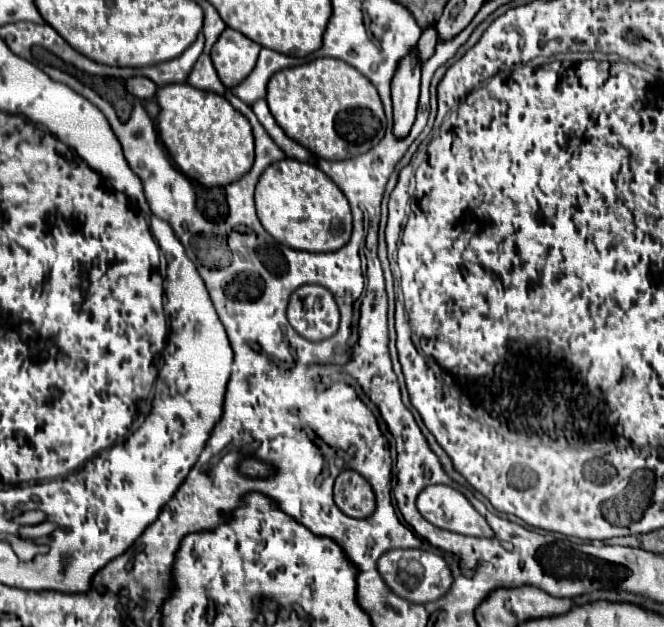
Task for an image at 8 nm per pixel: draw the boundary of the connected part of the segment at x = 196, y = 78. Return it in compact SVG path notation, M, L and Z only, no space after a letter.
M202 53L202 55L198 57L198 63L194 65L188 83L190 83L192 87L204 89L204 91L214 91L214 93L218 93L218 95L224 95L224 93L226 93L226 87L224 87L224 83L218 79L218 73L216 73L216 69L214 69L214 65L212 65L212 59L210 59L210 55L206 55L206 53Z

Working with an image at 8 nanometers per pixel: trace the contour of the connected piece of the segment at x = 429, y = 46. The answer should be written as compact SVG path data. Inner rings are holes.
M430 23L430 27L426 27L420 35L420 41L418 41L418 55L422 61L426 61L432 53L434 53L434 43L438 41L438 31L434 27L436 23Z

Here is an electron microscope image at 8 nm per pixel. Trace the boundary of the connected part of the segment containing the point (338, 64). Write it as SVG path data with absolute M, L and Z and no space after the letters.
M314 59L272 75L266 95L276 123L288 137L322 159L348 159L370 151L386 131L386 115L376 87L340 59Z

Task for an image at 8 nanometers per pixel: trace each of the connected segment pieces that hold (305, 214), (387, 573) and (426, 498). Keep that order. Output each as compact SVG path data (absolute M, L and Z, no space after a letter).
M282 159L270 165L256 185L256 211L262 227L280 243L302 251L336 251L352 235L348 199L336 183L310 163Z
M392 549L378 559L378 571L386 585L402 599L412 603L430 603L444 597L452 587L452 571L442 555L422 549Z
M428 485L418 495L418 511L424 519L440 529L494 539L494 531L486 523L486 519L470 505L470 501L460 491L448 485Z

